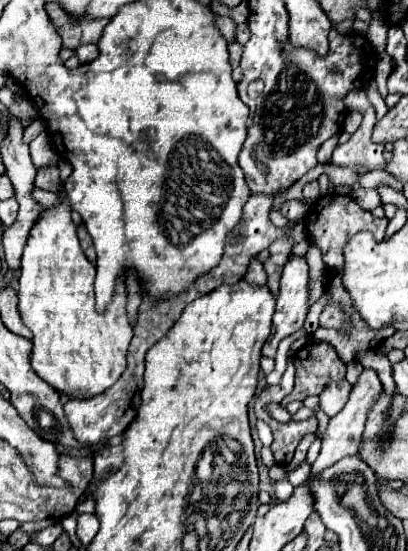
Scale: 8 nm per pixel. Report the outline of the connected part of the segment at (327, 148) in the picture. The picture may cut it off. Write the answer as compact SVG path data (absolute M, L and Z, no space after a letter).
M334 134L332 138L328 138L328 140L320 146L320 150L318 150L318 162L320 162L320 164L328 164L328 162L330 162L332 152L334 152L334 148L338 146L338 136L340 136L340 134Z

